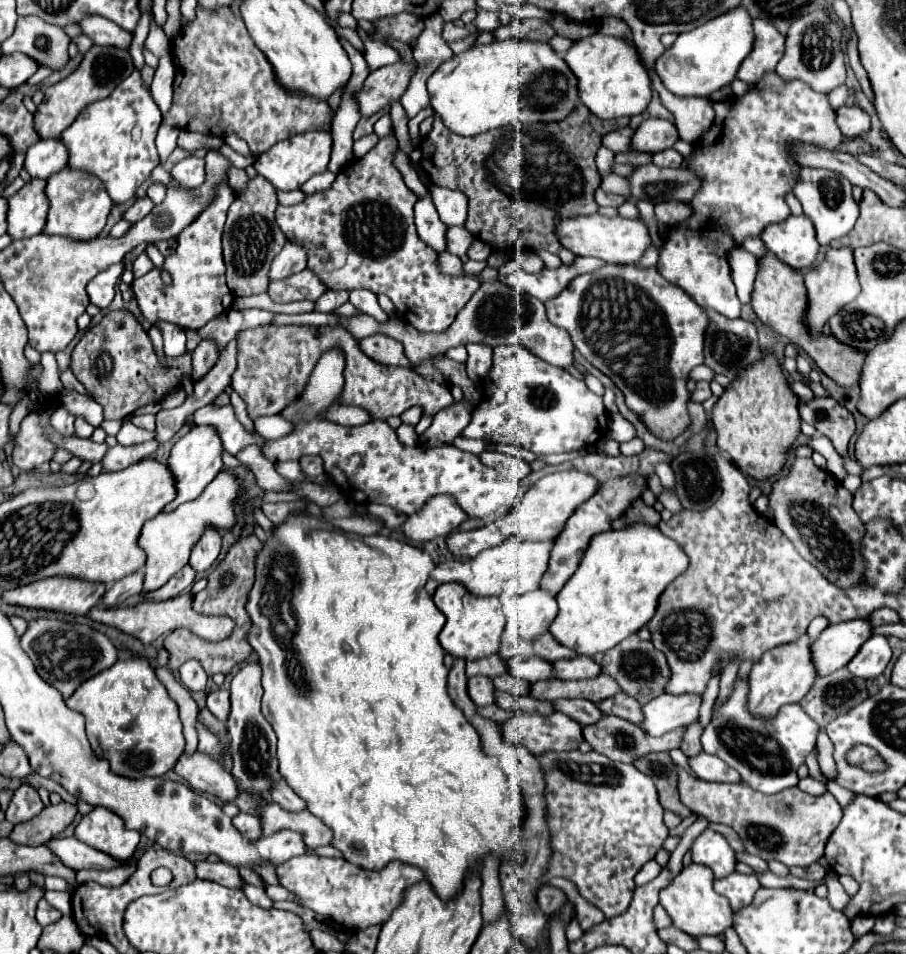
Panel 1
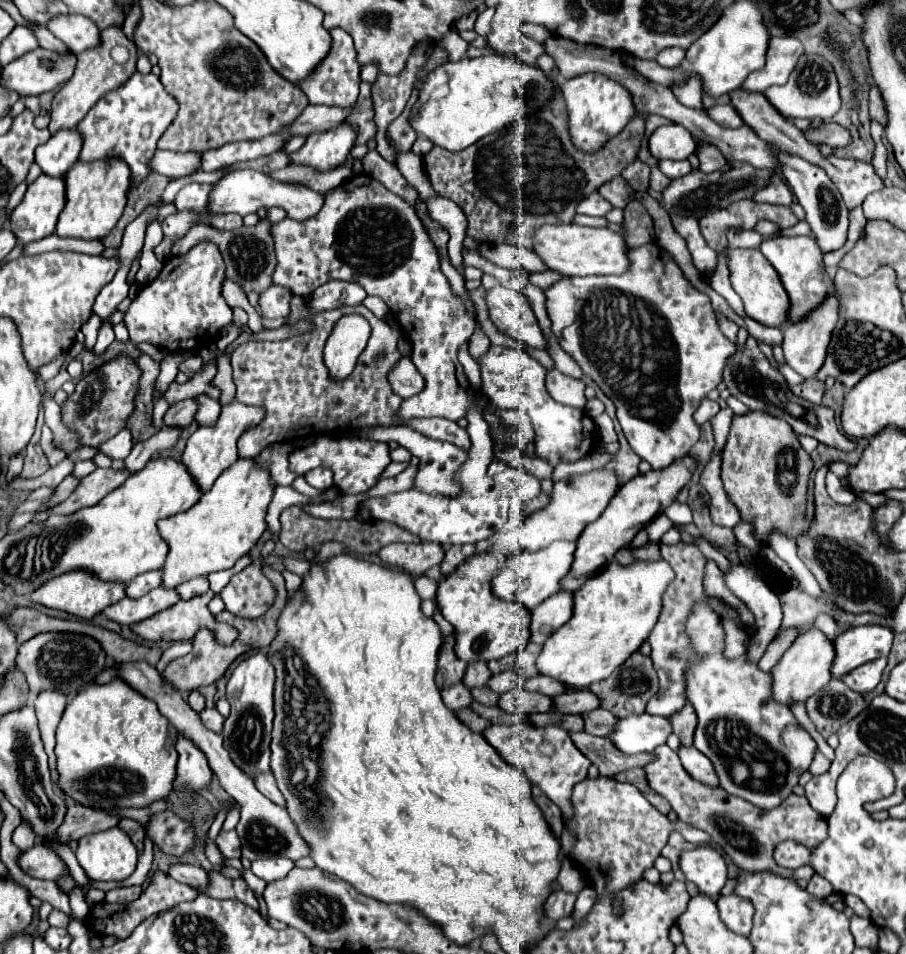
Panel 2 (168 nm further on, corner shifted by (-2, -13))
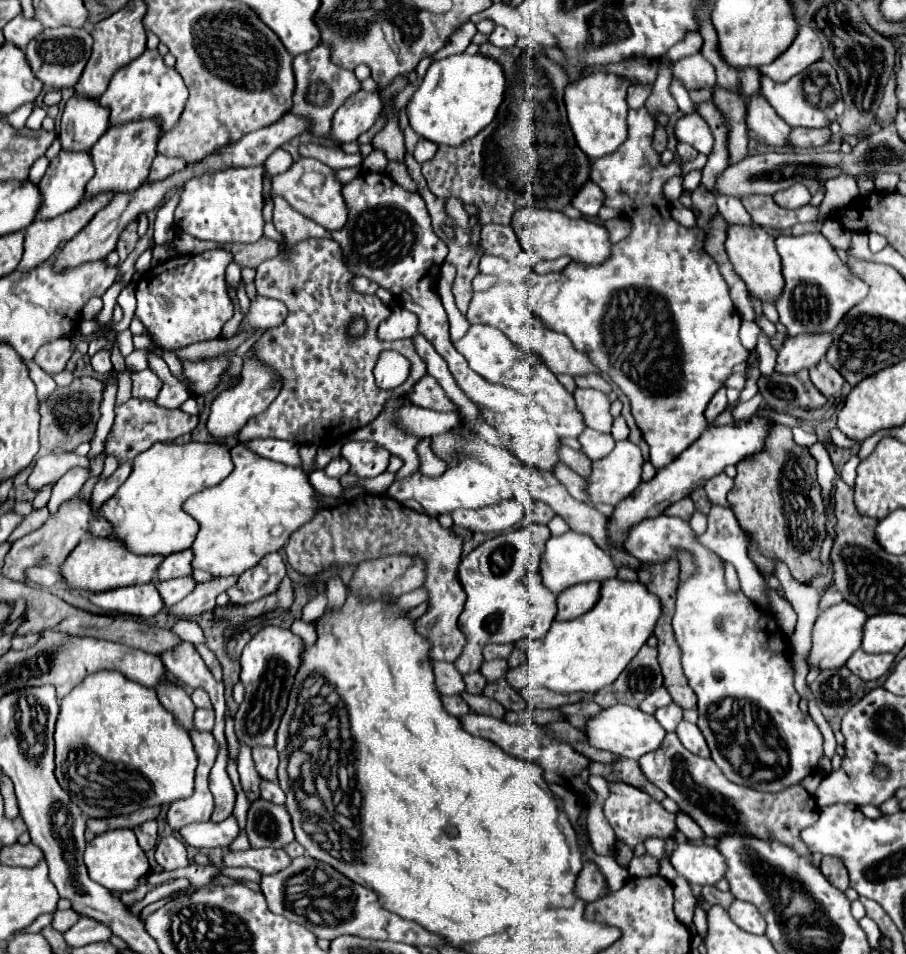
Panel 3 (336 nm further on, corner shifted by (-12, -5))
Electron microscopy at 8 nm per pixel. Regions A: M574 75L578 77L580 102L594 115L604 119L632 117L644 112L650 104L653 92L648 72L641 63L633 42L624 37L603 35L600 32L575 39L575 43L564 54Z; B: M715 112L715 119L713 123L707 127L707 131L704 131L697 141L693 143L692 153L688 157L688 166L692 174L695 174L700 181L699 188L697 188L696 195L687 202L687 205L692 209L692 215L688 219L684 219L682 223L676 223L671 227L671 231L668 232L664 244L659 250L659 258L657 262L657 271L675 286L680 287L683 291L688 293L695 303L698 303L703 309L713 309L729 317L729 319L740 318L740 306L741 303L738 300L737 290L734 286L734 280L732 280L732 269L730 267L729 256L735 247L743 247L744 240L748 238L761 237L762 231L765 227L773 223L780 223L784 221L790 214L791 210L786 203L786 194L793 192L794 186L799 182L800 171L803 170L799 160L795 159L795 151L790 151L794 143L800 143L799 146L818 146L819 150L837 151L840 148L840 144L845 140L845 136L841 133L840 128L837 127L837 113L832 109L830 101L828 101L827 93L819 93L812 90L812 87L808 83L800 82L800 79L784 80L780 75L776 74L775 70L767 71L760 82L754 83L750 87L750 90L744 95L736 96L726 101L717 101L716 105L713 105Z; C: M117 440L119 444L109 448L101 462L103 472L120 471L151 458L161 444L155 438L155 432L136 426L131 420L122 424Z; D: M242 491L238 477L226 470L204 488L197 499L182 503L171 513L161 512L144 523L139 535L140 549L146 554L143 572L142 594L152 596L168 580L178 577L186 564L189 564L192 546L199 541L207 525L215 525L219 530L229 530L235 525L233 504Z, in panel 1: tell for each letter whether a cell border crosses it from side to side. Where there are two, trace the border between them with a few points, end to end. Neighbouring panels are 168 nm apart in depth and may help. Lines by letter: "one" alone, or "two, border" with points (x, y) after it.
A: one
B: one
C: two, border (154, 438), (135, 444), (118, 444)
D: one

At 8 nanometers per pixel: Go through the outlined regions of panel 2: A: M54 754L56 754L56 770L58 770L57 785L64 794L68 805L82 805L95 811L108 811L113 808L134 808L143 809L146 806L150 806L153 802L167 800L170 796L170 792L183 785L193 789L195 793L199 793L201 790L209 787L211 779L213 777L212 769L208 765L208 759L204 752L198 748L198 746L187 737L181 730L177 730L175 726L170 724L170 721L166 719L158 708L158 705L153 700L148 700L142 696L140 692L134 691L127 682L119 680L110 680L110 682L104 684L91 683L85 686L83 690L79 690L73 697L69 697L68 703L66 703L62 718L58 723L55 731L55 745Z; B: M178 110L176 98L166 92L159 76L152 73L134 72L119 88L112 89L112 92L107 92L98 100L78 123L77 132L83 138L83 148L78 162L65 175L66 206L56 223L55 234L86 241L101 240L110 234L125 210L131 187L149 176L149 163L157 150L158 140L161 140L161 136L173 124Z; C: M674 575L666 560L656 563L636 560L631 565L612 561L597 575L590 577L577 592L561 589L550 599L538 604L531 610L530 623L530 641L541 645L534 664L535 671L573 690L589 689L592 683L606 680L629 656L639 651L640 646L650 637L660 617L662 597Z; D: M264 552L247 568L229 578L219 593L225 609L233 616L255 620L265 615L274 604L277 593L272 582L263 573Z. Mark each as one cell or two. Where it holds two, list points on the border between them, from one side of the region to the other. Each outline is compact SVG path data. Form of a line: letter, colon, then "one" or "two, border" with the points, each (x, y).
A: two, border (178, 730), (174, 740), (175, 750), (178, 754), (176, 778), (173, 783), (174, 789)
B: two, border (79, 160), (89, 161), (115, 154), (129, 167), (133, 184)
C: two, border (573, 592), (571, 616), (543, 642), (543, 645)
D: one

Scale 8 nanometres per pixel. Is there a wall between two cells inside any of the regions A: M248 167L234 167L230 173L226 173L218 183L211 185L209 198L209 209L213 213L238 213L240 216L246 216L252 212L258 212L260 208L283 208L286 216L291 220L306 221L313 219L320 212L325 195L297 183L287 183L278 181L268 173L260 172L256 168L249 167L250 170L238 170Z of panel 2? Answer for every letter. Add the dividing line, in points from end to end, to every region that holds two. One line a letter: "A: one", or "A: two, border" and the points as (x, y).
A: one

